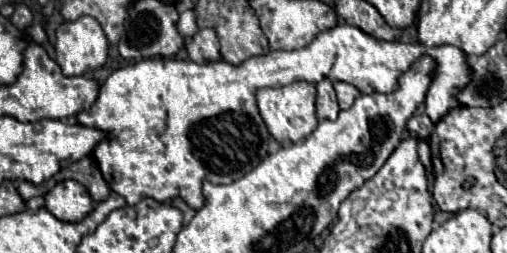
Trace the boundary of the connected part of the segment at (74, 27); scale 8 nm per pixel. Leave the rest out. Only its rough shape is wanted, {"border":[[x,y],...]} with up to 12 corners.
{"border":[[83,16],[57,28],[63,74],[81,76],[105,64],[109,42]]}

